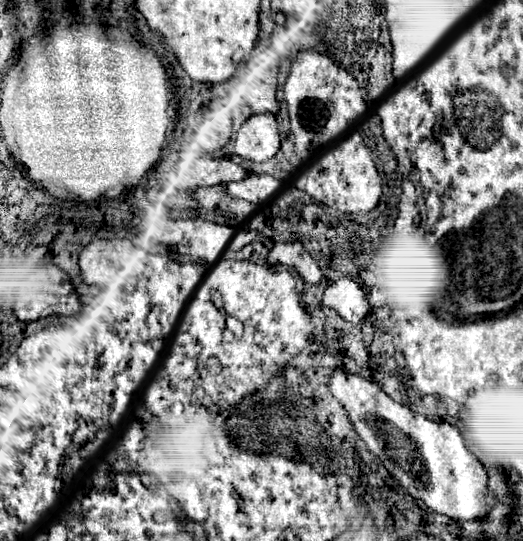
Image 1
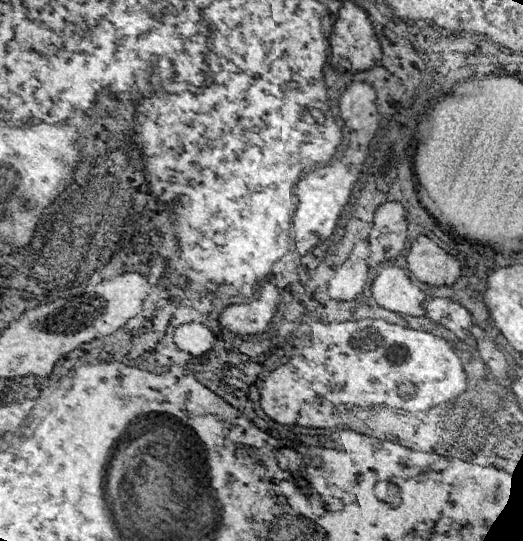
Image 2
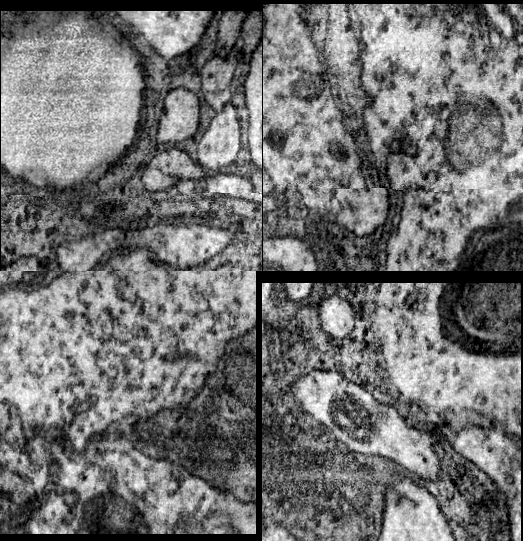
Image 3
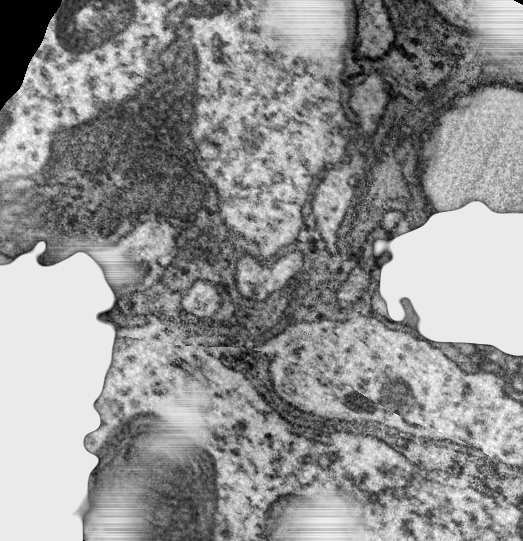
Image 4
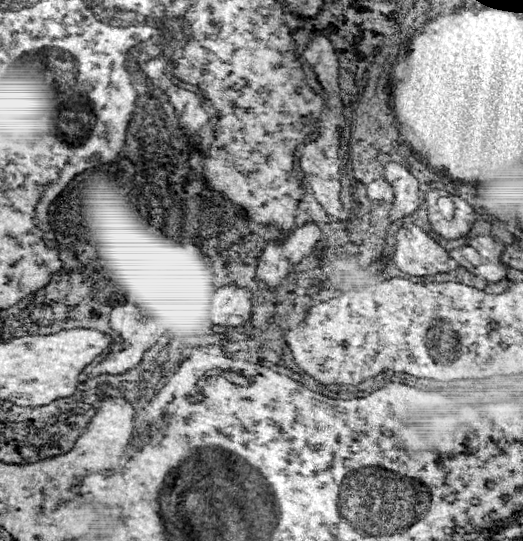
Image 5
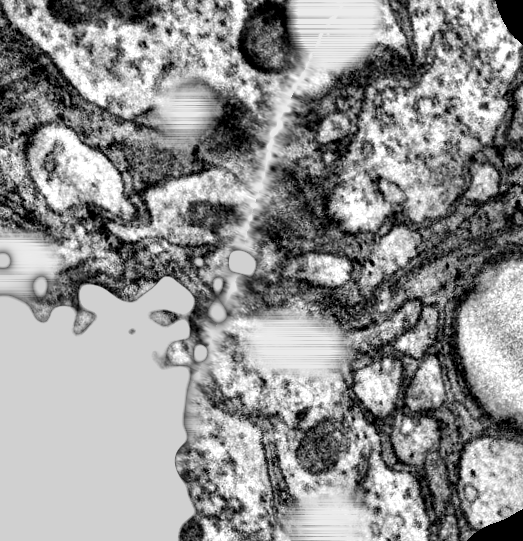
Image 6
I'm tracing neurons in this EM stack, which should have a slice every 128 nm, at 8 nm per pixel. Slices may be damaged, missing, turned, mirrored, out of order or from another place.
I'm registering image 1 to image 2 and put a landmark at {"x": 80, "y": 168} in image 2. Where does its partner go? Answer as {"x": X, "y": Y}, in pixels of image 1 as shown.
{"x": 225, "y": 466}

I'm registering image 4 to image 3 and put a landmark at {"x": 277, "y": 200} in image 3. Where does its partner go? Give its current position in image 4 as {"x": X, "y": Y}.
{"x": 315, "y": 304}

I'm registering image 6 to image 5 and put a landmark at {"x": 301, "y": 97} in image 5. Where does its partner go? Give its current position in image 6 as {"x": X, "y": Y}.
{"x": 428, "y": 194}

